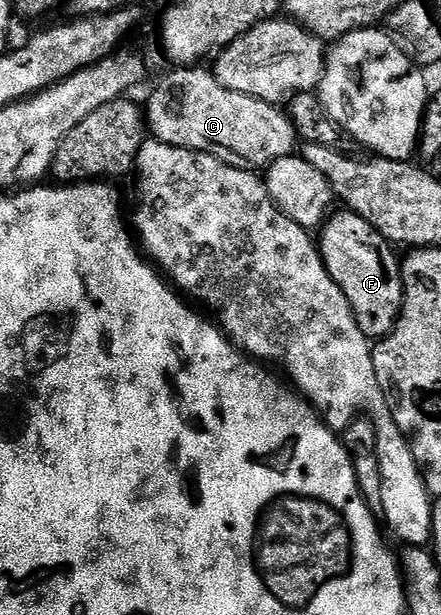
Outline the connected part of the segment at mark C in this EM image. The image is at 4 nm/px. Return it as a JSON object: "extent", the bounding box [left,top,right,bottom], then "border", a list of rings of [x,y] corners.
{"extent":[144,68,296,171],"border":[[[174,68],[167,78],[158,82],[158,87],[144,102],[144,122],[152,133],[153,141],[172,144],[176,148],[204,152],[208,156],[216,156],[224,164],[241,170],[265,171],[276,160],[289,158],[295,153],[296,131],[294,123],[285,113],[282,114],[277,105],[265,102],[252,96],[244,96],[240,92],[232,92],[215,80],[209,69]]]}

